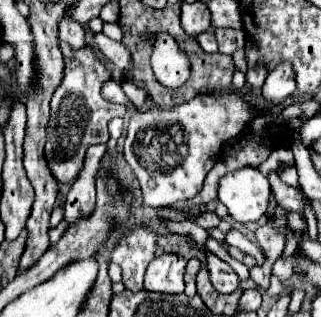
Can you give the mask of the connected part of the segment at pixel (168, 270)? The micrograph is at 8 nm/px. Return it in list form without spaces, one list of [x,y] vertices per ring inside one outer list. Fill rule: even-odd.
[[[166,253],[152,259],[144,277],[144,289],[154,293],[184,293],[184,267],[186,259],[182,255]]]

